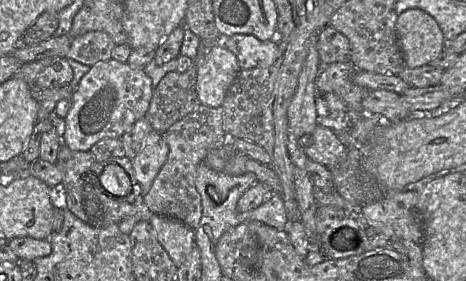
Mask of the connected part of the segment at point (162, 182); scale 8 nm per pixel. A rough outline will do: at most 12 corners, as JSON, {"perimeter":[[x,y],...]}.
{"perimeter":[[201,104],[161,133],[168,157],[143,196],[198,227],[195,173],[224,145],[223,106]]}

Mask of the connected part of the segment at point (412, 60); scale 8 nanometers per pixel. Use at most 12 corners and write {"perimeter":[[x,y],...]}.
{"perimeter":[[422,9],[398,15],[405,65],[424,66],[444,49],[443,33]]}

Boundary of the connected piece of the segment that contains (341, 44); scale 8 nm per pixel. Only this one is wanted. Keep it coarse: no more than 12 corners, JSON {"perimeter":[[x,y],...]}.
{"perimeter":[[330,25],[318,33],[322,63],[350,62],[348,38]]}

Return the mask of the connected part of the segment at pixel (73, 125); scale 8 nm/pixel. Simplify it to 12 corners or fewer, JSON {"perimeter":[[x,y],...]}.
{"perimeter":[[112,58],[71,95],[62,143],[89,151],[145,117],[152,80]]}

